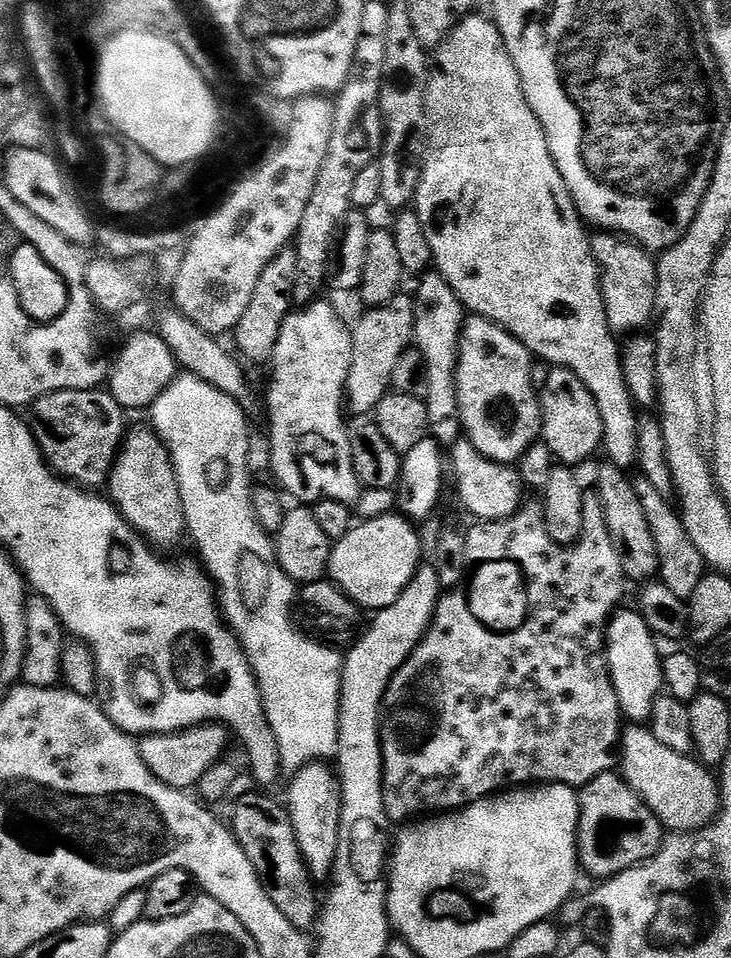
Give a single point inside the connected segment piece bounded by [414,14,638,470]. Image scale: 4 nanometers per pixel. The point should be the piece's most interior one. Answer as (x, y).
(503, 230)

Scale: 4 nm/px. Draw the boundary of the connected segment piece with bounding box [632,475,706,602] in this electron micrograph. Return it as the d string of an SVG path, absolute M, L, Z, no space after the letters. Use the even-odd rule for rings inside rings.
M637 475L632 480L634 490L642 502L642 510L646 510L646 522L650 522L650 534L654 534L654 543L658 546L658 558L660 559L659 579L678 598L687 601L693 596L698 582L706 575L706 565L702 554L698 554L698 546L690 542L690 534L686 534L686 526L681 518L677 505L672 500L662 498L646 478Z

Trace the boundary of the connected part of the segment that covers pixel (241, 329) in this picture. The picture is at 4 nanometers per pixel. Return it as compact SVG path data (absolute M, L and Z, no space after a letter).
M292 246L283 248L272 259L270 266L262 270L262 278L258 278L258 286L254 286L254 294L250 294L250 306L246 306L246 314L242 314L242 318L234 329L237 348L235 351L245 361L253 360L256 364L264 365L271 361L278 346L278 336L282 334L282 326L289 312L294 308L294 286L297 274L298 254L295 247Z

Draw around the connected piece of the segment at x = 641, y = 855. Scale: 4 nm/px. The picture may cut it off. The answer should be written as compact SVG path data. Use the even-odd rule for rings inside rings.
M619 771L603 772L579 789L578 795L580 821L576 831L576 852L580 855L581 869L587 875L611 878L648 863L659 852L666 839L666 829Z

